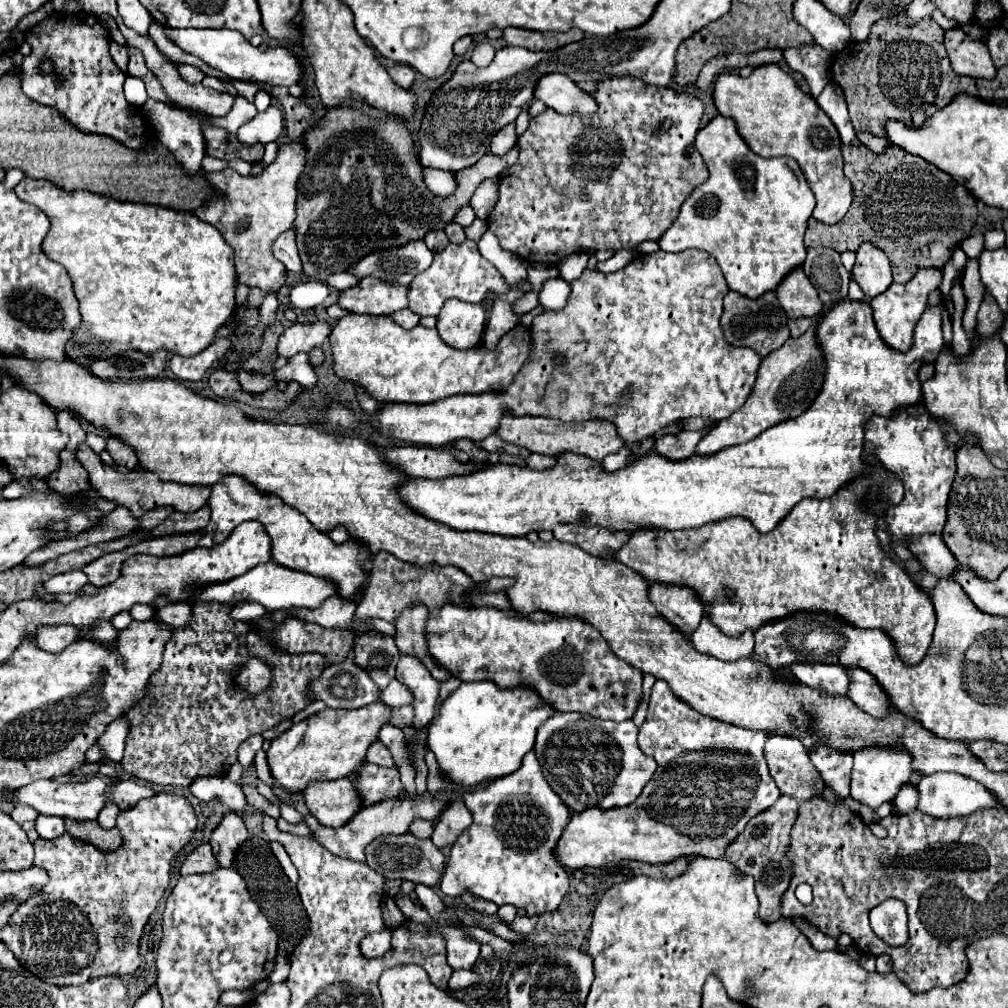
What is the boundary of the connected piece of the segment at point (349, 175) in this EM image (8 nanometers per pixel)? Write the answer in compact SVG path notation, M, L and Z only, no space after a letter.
M338 107L334 111L328 111L322 119L318 119L318 123L306 131L304 135L304 147L306 147L306 167L302 171L302 175L298 177L298 185L296 185L296 191L298 191L298 197L296 197L296 219L294 219L294 229L296 229L296 245L298 245L298 253L300 253L300 259L302 259L302 273L312 279L312 281L326 281L328 275L332 273L338 273L338 271L344 271L348 269L350 265L356 265L362 257L374 253L374 251L384 251L384 249L394 249L394 247L404 247L408 241L422 241L426 237L428 231L436 231L436 229L444 229L448 223L454 221L456 213L460 207L468 205L470 203L470 197L474 195L476 187L484 181L484 179L490 179L490 177L496 177L500 173L500 169L508 167L510 161L516 161L516 147L512 151L508 151L506 157L496 157L492 153L484 155L476 165L456 173L456 191L448 197L436 197L434 193L428 191L426 183L424 183L424 167L420 165L420 155L418 155L418 149L416 149L416 143L410 135L410 131L406 129L406 125L402 121L396 121L396 119L388 119L388 117L372 117L372 115L364 115L360 113L358 109L354 107Z

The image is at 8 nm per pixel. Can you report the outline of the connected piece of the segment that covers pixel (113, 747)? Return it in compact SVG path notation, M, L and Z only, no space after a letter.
M120 717L112 725L108 725L108 729L104 731L104 737L100 737L98 745L106 753L108 761L116 761L116 763L122 761L124 741L128 737L128 729L130 729L130 723L124 717Z

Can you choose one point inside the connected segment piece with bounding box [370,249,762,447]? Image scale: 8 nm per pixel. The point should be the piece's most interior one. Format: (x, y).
(653, 327)

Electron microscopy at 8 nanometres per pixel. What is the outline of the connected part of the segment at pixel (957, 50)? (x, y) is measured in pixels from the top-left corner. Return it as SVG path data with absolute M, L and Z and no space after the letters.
M960 27L944 31L944 47L950 57L950 65L958 75L974 79L996 77L996 67L990 59L986 43L972 39Z

